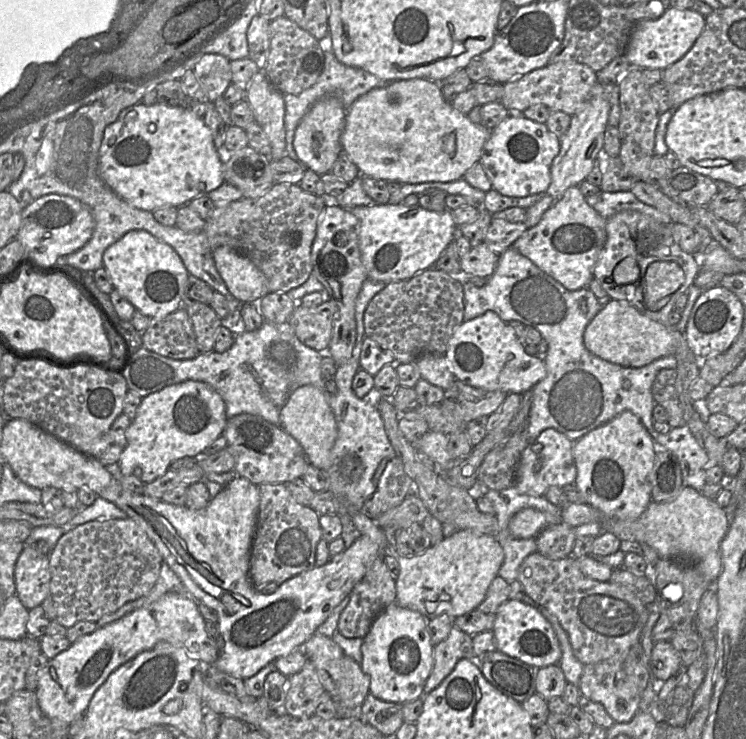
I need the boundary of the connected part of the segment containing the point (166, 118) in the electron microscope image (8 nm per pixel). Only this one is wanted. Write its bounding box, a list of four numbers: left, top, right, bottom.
[99,103,224,212]

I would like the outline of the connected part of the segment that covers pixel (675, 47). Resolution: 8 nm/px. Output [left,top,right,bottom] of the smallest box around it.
[625,6,705,71]

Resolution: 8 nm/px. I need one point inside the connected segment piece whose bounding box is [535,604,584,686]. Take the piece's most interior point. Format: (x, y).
(572, 668)

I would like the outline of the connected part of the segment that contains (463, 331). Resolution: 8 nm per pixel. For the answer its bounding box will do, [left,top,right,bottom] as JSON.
[444,311,547,394]

